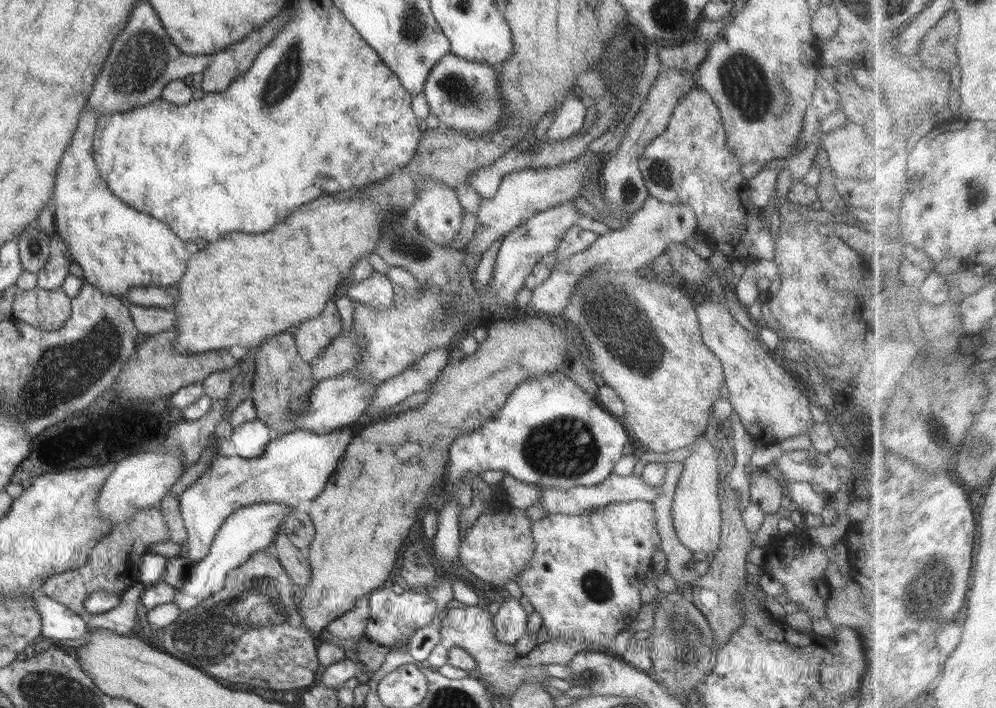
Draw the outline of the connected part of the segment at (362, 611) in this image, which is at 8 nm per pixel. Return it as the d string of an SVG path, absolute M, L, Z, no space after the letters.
M370 596L357 598L356 604L340 618L328 624L326 635L335 641L342 638L360 639L365 634L366 624L371 617Z

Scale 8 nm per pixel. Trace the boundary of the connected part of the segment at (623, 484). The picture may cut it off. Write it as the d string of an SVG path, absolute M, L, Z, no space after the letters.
M615 473L610 474L604 483L598 486L574 486L568 490L548 488L539 488L540 496L542 499L534 505L538 505L546 509L549 513L567 514L567 515L580 515L586 514L592 510L608 506L612 503L632 502L633 500L644 500L646 502L656 501L660 487L652 488L644 482L641 476L618 476Z

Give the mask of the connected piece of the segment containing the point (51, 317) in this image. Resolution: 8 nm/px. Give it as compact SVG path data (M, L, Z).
M36 287L16 293L12 317L35 325L44 332L58 330L70 318L71 298L61 289L44 290Z

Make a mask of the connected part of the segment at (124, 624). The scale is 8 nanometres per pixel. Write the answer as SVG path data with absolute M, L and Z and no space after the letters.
M138 582L134 586L127 588L122 594L122 600L108 612L102 614L92 614L89 619L89 630L110 630L118 634L130 634L136 628L136 609L138 600L145 589L145 585Z

